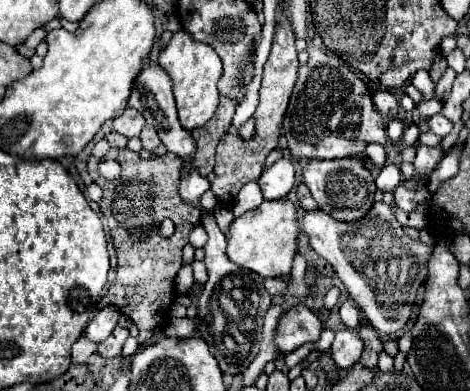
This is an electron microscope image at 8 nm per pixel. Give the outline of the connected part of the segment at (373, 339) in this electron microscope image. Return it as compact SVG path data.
M361 324L361 332L359 332L361 340L365 342L365 350L371 350L375 354L379 354L383 350L383 344L379 340L379 334L373 328L367 328L367 324Z

